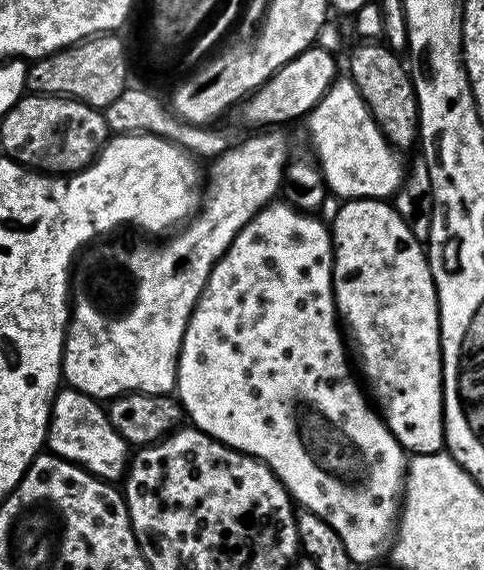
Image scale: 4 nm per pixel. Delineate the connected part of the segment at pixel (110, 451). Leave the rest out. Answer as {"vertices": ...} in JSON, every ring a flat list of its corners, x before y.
{"vertices":[[71,388,61,389,52,399,46,446,58,458,75,463,103,480,116,480,114,478,120,473,123,475,130,462,130,443,116,431,105,407,90,395]]}

